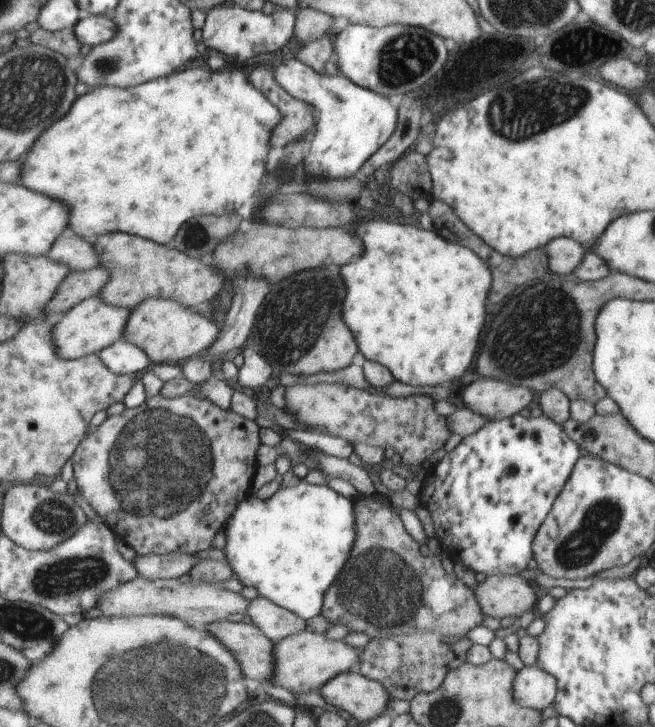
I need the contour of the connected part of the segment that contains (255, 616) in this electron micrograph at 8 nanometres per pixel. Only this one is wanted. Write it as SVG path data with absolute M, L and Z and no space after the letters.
M256 597L248 602L246 614L250 616L252 624L268 640L275 643L287 636L300 634L306 628L305 620L262 597Z

